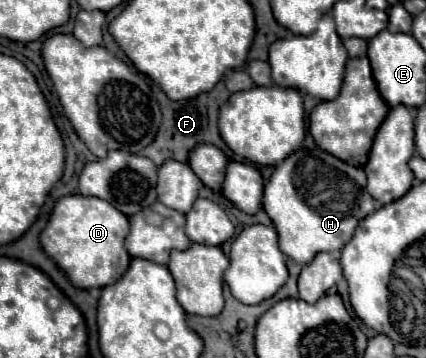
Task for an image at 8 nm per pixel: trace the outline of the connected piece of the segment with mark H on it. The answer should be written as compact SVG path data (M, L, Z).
M301 147L275 167L271 179L265 185L263 209L277 229L279 249L299 265L307 265L319 251L339 251L351 239L357 223L375 211L375 199L367 191L367 179L361 167L343 163L327 151L309 151Z

